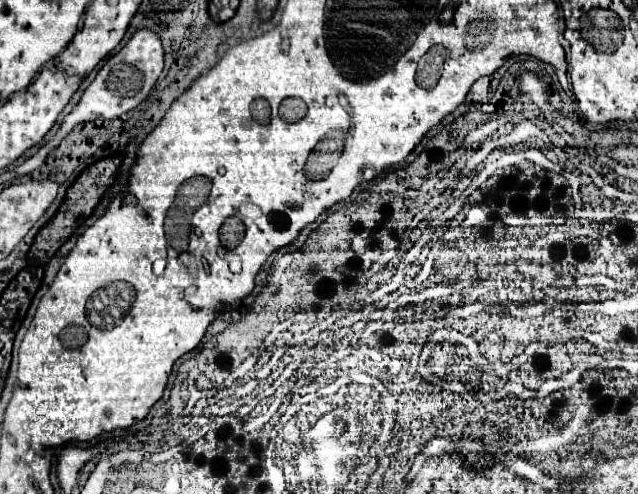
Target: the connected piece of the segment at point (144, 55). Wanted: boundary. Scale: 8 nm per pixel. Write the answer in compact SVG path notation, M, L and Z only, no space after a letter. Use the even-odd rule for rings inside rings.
M145 28L137 30L131 36L131 40L101 66L95 80L83 92L79 104L71 110L71 114L67 114L63 118L61 128L57 130L57 134L49 142L45 142L35 155L16 167L17 175L24 176L41 167L49 152L73 130L75 124L89 122L89 120L95 120L95 118L117 118L117 116L133 110L135 106L139 106L147 98L151 88L155 86L161 70L163 70L163 44L161 44L159 36L151 30L145 30ZM36 159L40 159L40 165Z

